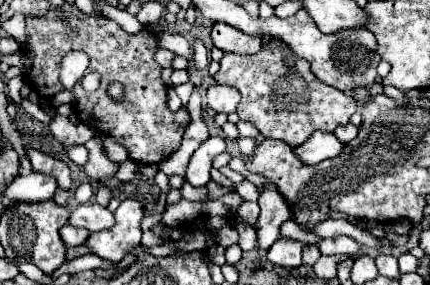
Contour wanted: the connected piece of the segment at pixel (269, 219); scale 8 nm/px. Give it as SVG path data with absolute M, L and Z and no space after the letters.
M266 187L266 191L258 197L260 205L260 217L254 225L256 237L258 237L258 249L268 251L270 245L280 237L280 225L290 219L290 207L286 207L286 201L274 187Z

